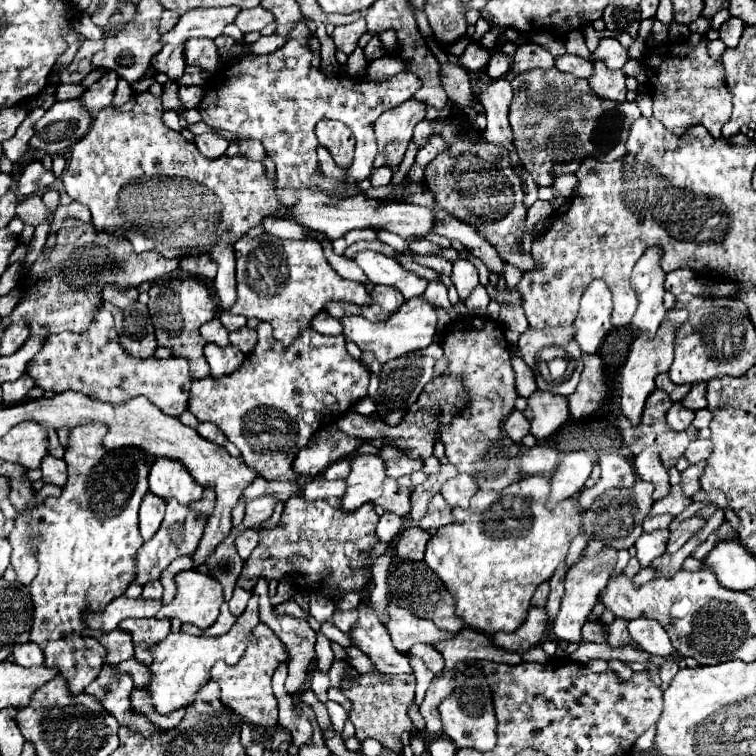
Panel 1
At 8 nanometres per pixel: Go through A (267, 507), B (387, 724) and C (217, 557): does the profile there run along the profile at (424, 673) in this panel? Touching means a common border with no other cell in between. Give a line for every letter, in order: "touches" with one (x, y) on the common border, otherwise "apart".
A: apart
B: touches (415, 685)
C: apart

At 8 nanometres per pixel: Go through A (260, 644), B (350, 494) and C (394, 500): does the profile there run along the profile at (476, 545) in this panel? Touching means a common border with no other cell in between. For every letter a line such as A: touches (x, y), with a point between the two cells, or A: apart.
A: apart
B: apart
C: apart

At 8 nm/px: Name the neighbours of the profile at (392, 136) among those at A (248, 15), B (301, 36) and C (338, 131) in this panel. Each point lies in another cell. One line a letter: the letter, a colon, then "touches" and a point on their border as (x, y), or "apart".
A: apart
B: touches (374, 124)
C: apart

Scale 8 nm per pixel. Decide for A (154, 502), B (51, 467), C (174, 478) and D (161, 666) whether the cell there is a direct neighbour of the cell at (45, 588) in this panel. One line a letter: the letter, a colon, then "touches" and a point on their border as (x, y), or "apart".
A: touches (138, 517)
B: touches (66, 471)
C: touches (148, 476)
D: apart

